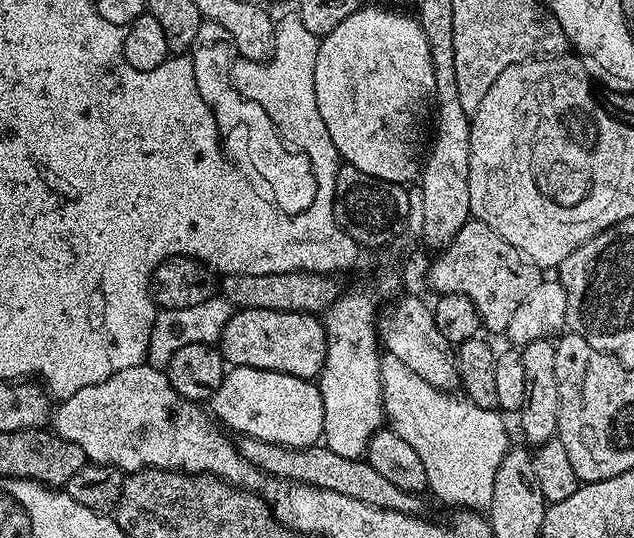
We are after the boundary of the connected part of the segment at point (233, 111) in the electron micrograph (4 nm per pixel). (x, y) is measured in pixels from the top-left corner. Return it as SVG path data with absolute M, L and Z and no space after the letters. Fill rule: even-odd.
M204 20L199 25L199 33L195 33L195 41L188 49L187 58L195 69L195 89L199 89L199 97L213 110L213 117L216 119L217 125L223 125L223 129L239 125L241 121L247 125L249 145L253 143L253 147L249 147L249 155L251 155L255 167L257 169L261 167L261 173L269 181L273 181L273 187L277 189L277 193L281 193L279 205L285 205L282 212L285 215L300 216L302 212L308 210L312 205L311 191L315 191L317 188L317 183L311 183L311 177L307 175L309 158L304 153L290 150L267 113L255 109L248 99L242 98L240 93L234 90L235 52L231 33L227 33L227 29L223 29L223 25L219 25L215 21ZM285 191L289 191L289 195L283 195Z

